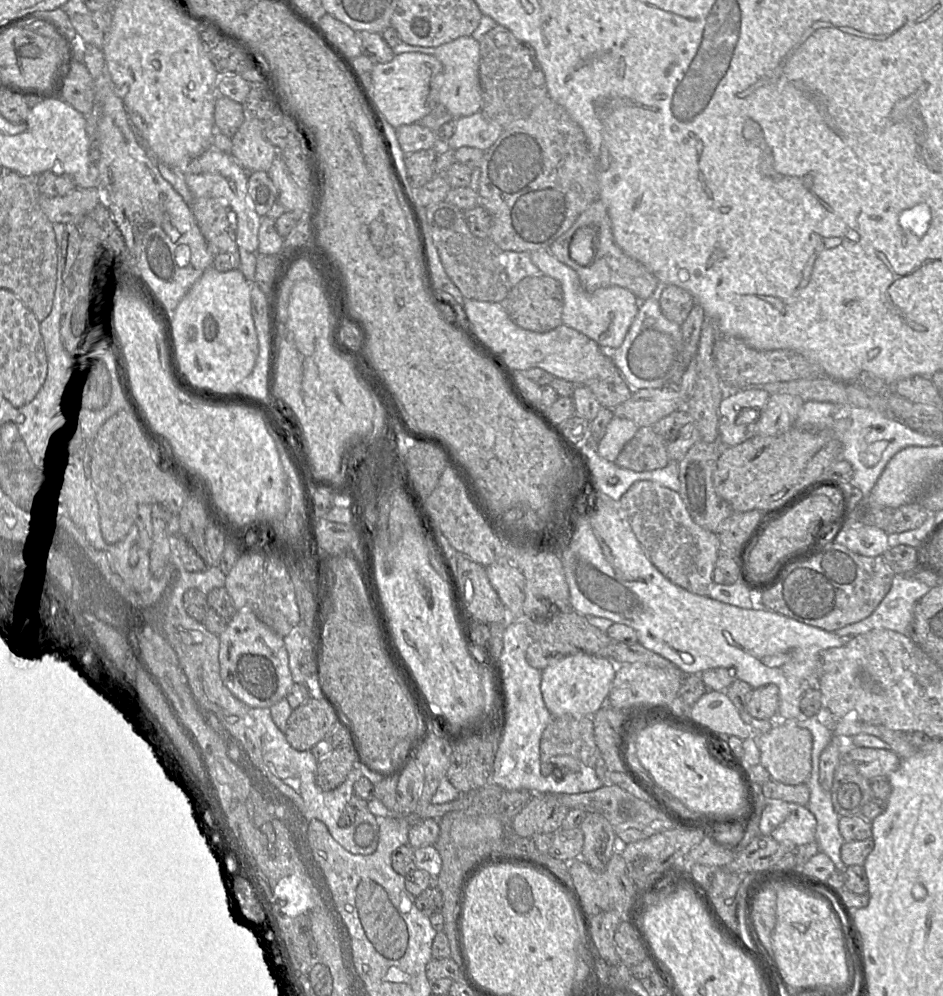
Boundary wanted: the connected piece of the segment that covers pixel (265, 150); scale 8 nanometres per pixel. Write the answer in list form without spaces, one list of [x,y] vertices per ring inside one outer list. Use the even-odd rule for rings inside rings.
[[[245,110],[244,117],[245,120],[231,138],[231,155],[247,172],[268,172],[274,159],[279,155],[279,151],[264,137],[262,120],[259,120],[254,116],[248,116]]]

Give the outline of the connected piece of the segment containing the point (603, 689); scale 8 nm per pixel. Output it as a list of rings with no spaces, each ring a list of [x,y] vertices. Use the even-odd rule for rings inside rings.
[[[587,653],[563,656],[542,670],[540,688],[547,709],[553,716],[593,717],[606,704],[616,666],[610,658]]]

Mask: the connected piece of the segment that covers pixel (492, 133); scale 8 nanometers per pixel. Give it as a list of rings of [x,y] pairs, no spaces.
[[[478,111],[470,116],[455,118],[455,132],[449,140],[438,139],[436,131],[436,142],[432,149],[438,153],[445,152],[449,149],[457,150],[460,147],[468,146],[478,148],[485,152],[497,140],[502,131],[503,127],[501,125],[485,118],[483,113]]]

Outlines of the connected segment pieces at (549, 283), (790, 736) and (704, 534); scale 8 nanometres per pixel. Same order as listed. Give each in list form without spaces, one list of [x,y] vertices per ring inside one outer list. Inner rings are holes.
[[[544,274],[525,277],[510,289],[504,300],[504,307],[517,326],[538,333],[551,331],[562,324],[562,286],[557,280]]]
[[[777,721],[774,727],[765,735],[757,737],[760,750],[760,764],[769,772],[772,780],[786,784],[806,784],[811,773],[812,734],[806,728],[796,725],[796,721]]]
[[[640,480],[621,497],[620,507],[655,567],[672,583],[694,594],[708,596],[721,542],[715,532],[693,521],[679,493],[657,482]]]

